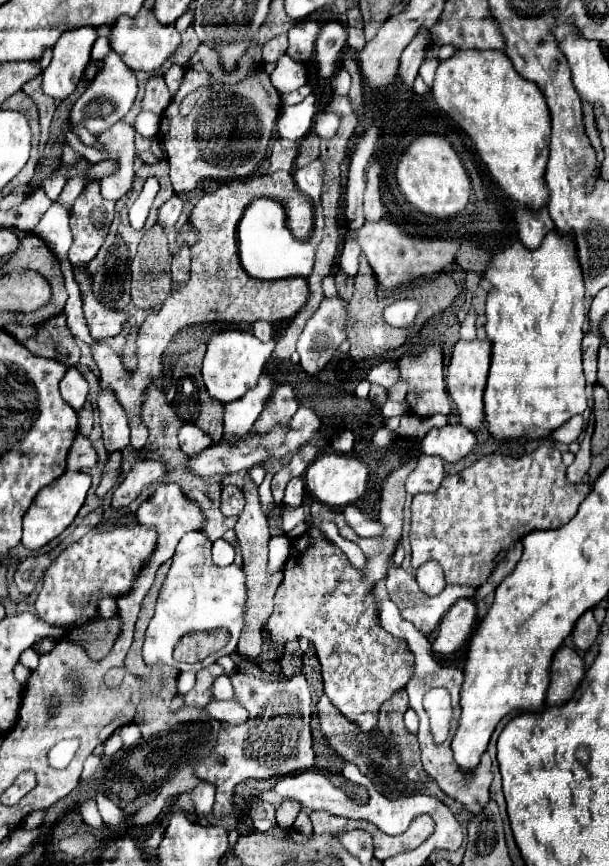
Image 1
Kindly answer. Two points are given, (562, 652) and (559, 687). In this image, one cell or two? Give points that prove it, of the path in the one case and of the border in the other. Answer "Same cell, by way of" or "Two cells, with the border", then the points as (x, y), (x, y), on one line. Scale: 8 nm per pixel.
Same cell, by way of (561, 670)

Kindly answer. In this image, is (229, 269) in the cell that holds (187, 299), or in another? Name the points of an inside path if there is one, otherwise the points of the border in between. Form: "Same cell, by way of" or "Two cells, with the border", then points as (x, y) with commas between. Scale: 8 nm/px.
Same cell, by way of (208, 297)

